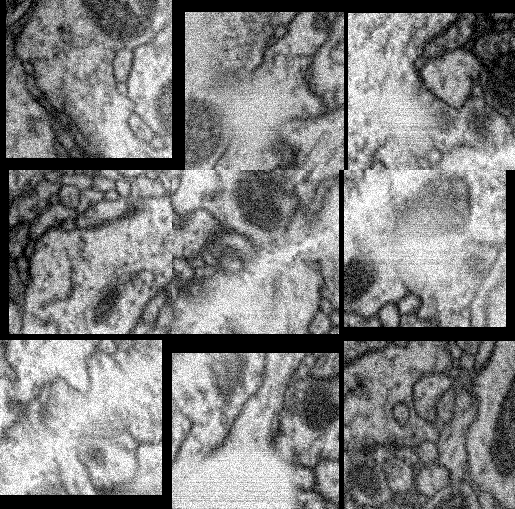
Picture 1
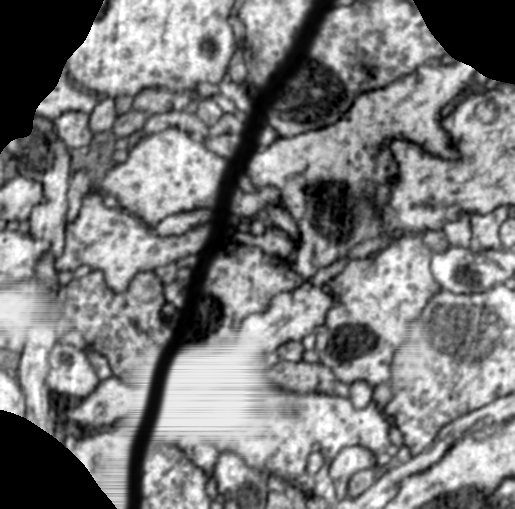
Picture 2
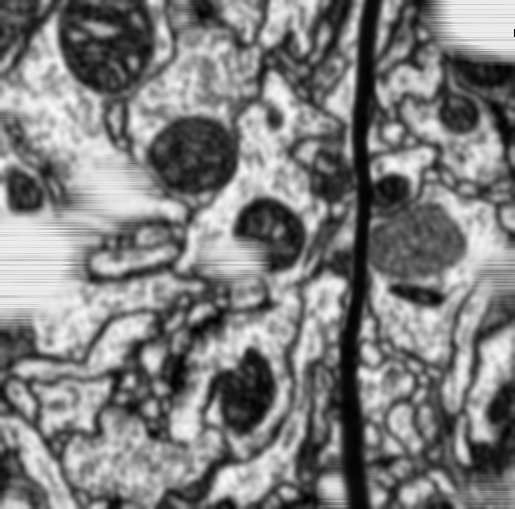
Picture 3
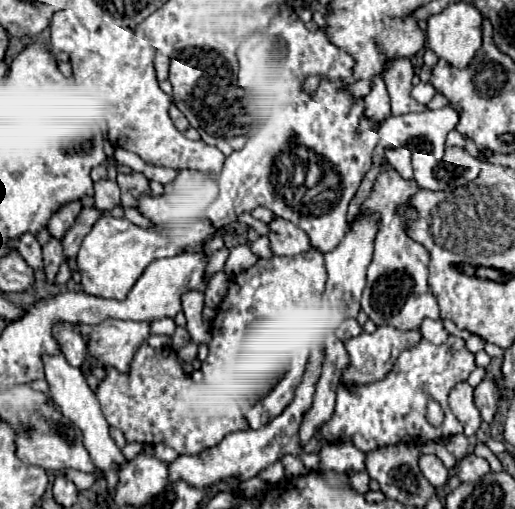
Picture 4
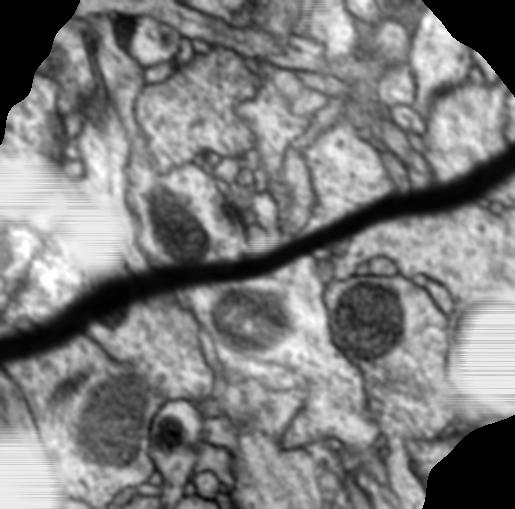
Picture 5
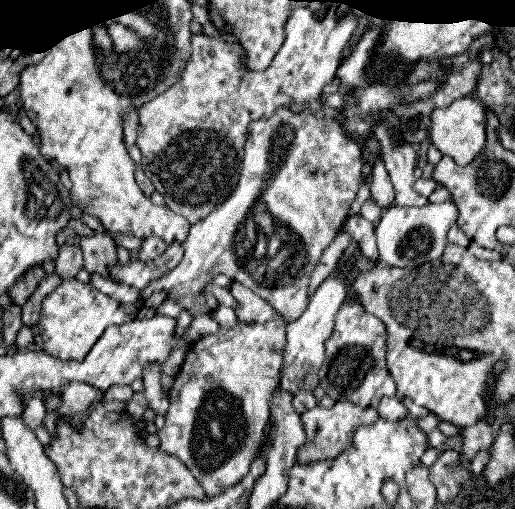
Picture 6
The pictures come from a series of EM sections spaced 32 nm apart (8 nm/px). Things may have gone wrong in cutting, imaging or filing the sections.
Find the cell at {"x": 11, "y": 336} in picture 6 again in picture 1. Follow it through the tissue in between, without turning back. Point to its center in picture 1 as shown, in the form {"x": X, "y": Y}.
{"x": 18, "y": 241}

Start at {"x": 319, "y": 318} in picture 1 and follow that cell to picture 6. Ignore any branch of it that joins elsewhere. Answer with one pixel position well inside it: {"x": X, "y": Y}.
{"x": 305, "y": 400}

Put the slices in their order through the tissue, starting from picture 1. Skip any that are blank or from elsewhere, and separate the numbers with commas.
1, 2, 5, 3, 4, 6

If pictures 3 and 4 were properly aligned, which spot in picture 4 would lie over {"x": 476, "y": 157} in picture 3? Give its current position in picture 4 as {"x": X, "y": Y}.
{"x": 498, "y": 121}

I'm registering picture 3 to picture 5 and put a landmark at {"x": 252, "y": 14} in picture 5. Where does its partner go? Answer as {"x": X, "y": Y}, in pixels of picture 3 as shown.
{"x": 21, "y": 485}

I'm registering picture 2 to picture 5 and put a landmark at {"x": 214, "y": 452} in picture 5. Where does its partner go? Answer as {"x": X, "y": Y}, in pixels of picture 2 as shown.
{"x": 478, "y": 226}

